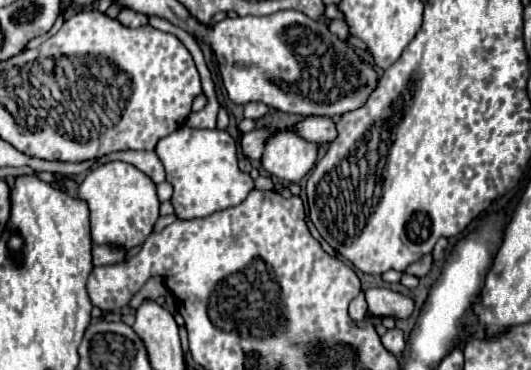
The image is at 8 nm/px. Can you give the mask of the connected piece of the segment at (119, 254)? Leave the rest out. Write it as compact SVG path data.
M93 246L93 266L105 266L105 264L117 264L123 260L123 250L113 250L107 246Z

